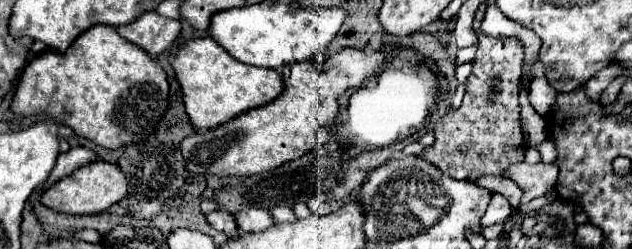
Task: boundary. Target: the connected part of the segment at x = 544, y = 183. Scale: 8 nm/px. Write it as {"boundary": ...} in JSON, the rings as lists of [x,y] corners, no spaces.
{"boundary":[[[515,164],[507,170],[507,178],[511,178],[523,190],[523,204],[531,202],[537,196],[555,188],[557,182],[557,166],[555,164]]]}

